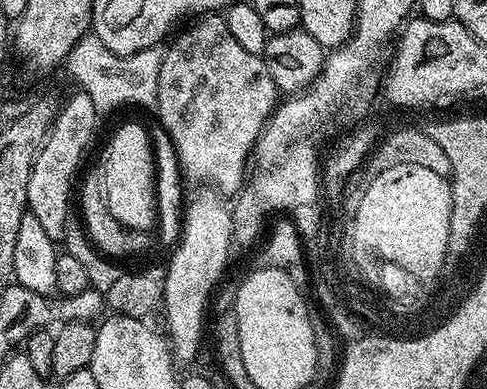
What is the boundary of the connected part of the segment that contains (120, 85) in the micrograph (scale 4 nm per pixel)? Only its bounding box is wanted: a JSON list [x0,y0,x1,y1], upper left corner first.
[65,33,163,112]

